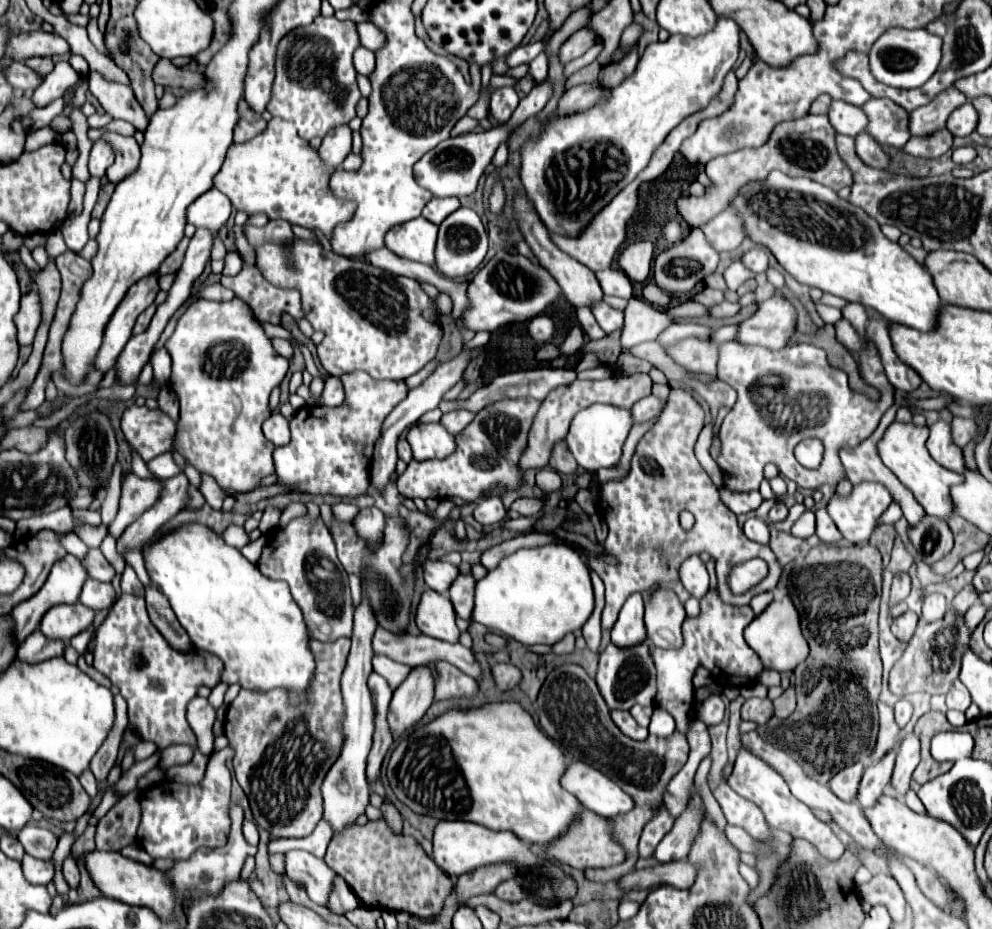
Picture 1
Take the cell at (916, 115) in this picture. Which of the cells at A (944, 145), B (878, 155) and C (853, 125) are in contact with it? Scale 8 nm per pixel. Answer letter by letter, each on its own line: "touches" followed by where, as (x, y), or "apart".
A: touches (929, 135)
B: apart
C: apart

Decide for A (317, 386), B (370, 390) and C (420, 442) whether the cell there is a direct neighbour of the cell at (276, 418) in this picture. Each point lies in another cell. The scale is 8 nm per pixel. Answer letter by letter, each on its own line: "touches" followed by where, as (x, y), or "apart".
A: apart
B: touches (288, 439)
C: apart

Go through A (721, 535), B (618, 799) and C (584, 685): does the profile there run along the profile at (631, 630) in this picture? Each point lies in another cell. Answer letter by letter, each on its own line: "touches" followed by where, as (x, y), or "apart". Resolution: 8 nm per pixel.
A: touches (621, 607)
B: apart
C: apart

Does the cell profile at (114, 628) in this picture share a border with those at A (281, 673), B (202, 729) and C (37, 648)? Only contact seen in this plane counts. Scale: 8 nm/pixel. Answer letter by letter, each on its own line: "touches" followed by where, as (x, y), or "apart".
A: touches (213, 655)
B: touches (187, 720)
C: apart

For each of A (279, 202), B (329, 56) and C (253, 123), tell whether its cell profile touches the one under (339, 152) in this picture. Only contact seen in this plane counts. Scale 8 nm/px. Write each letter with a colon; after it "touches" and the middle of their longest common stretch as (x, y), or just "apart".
A: touches (322, 161)
B: touches (333, 128)
C: apart

